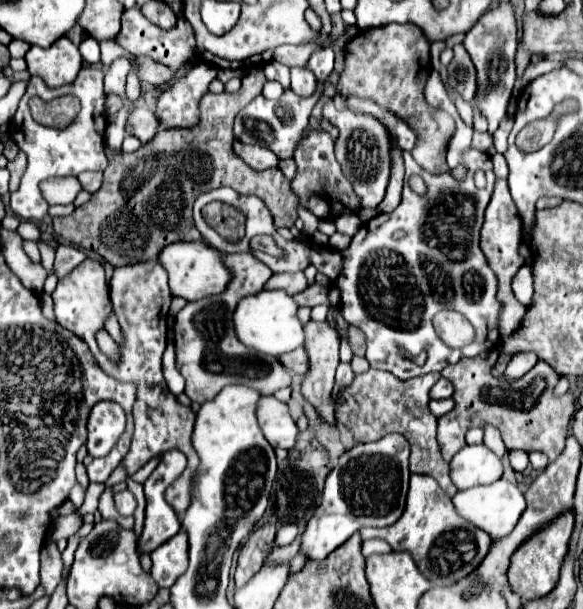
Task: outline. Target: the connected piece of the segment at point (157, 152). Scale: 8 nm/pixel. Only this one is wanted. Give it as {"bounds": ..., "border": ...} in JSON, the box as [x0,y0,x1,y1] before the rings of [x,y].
{"bounds":[53,68,297,266],"border":[[[255,68],[243,76],[243,84],[237,94],[205,92],[205,96],[201,98],[201,104],[199,104],[201,122],[193,130],[161,130],[161,132],[157,132],[157,138],[143,144],[133,154],[119,154],[119,156],[112,157],[107,150],[110,162],[103,174],[101,188],[95,194],[91,194],[89,202],[75,208],[73,214],[53,218],[55,234],[65,238],[71,244],[95,250],[113,266],[123,266],[129,262],[133,264],[133,262],[157,258],[161,248],[171,242],[201,240],[201,234],[197,232],[197,228],[193,224],[193,212],[191,212],[193,202],[199,194],[209,192],[211,188],[219,188],[219,186],[229,186],[229,188],[237,190],[239,194],[259,196],[265,202],[265,206],[269,206],[269,210],[275,218],[275,226],[291,228],[297,220],[297,198],[293,198],[293,194],[289,190],[289,180],[283,176],[283,172],[279,168],[269,168],[269,170],[257,172],[257,170],[249,168],[241,158],[237,158],[237,154],[233,154],[233,120],[239,114],[239,110],[243,110],[257,94],[261,94],[265,80],[267,78],[265,78],[263,70]]]}

